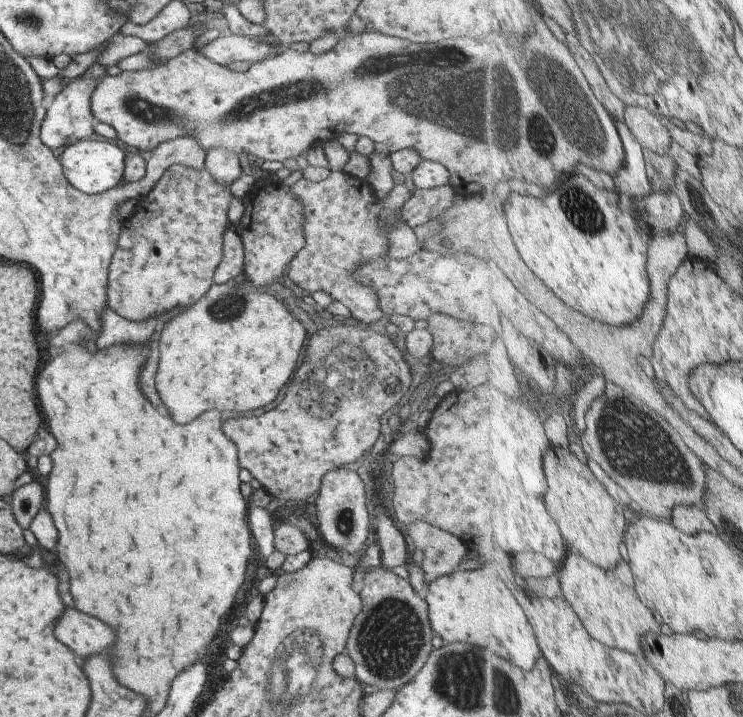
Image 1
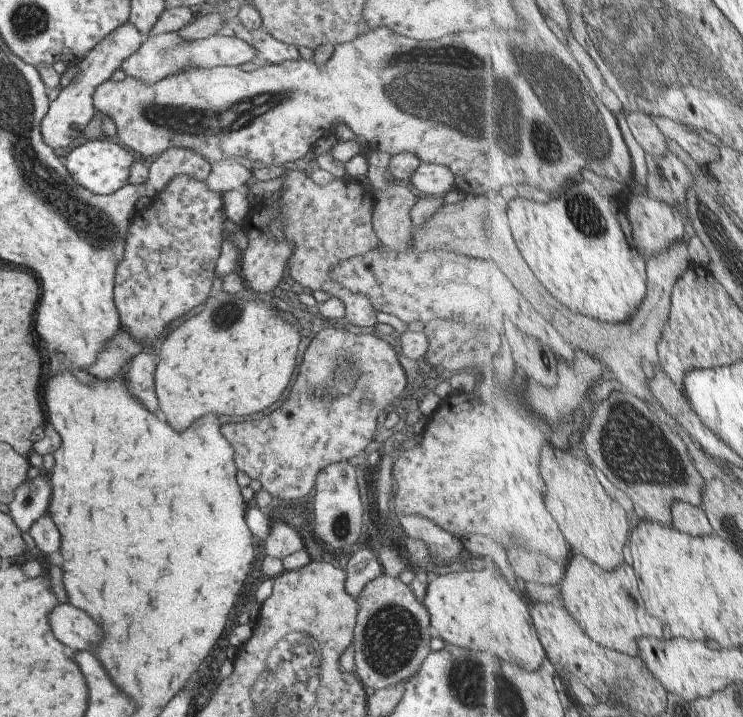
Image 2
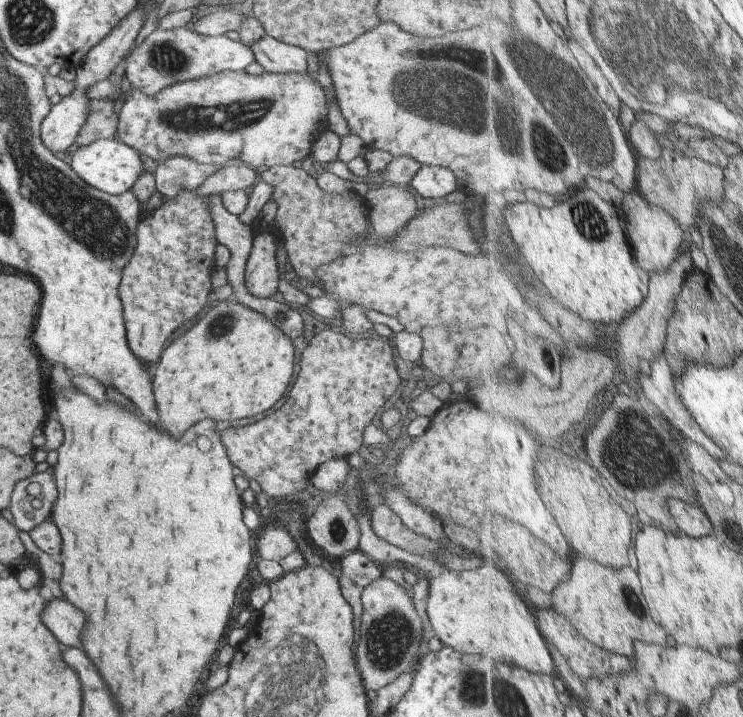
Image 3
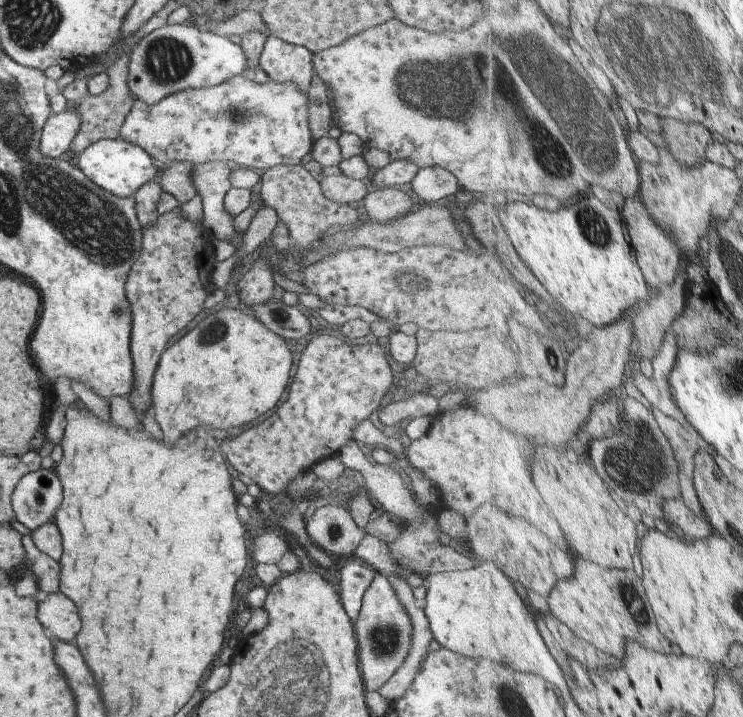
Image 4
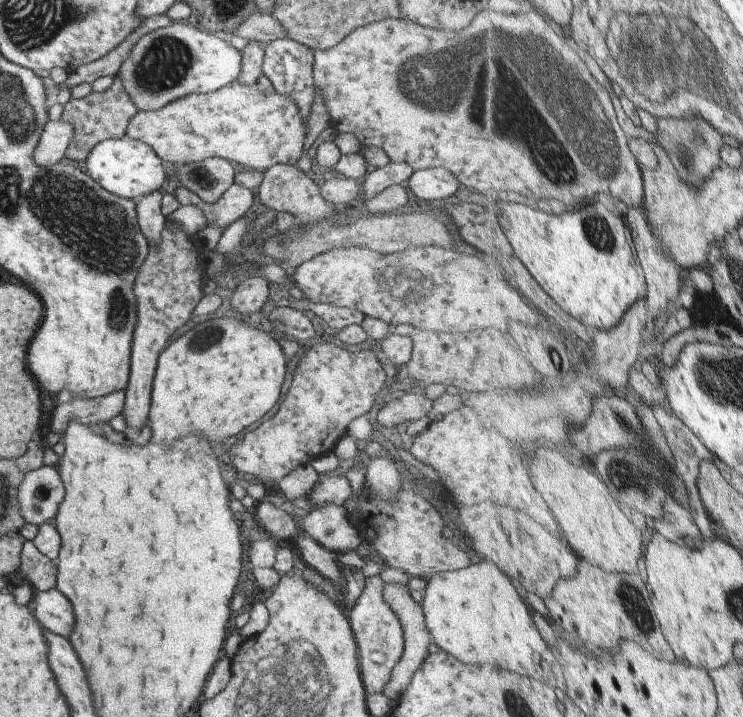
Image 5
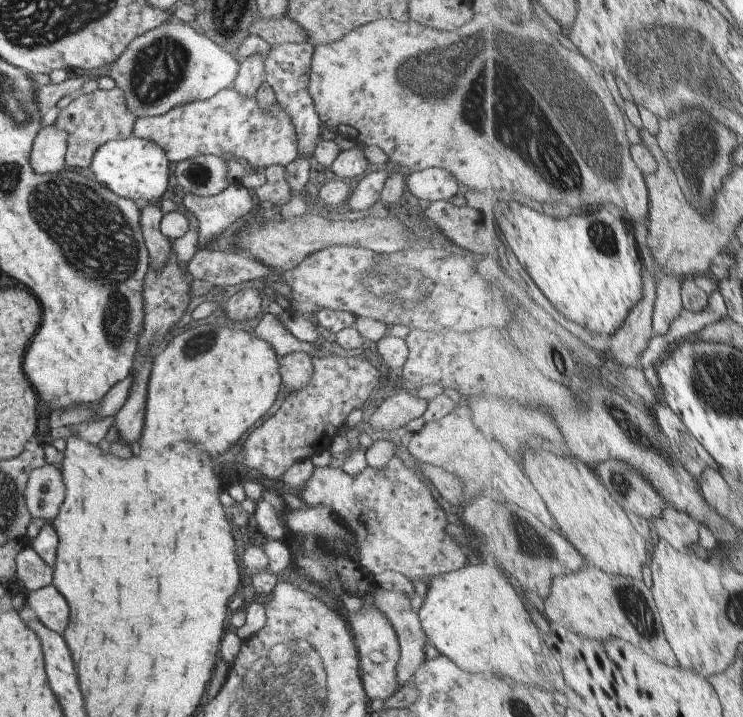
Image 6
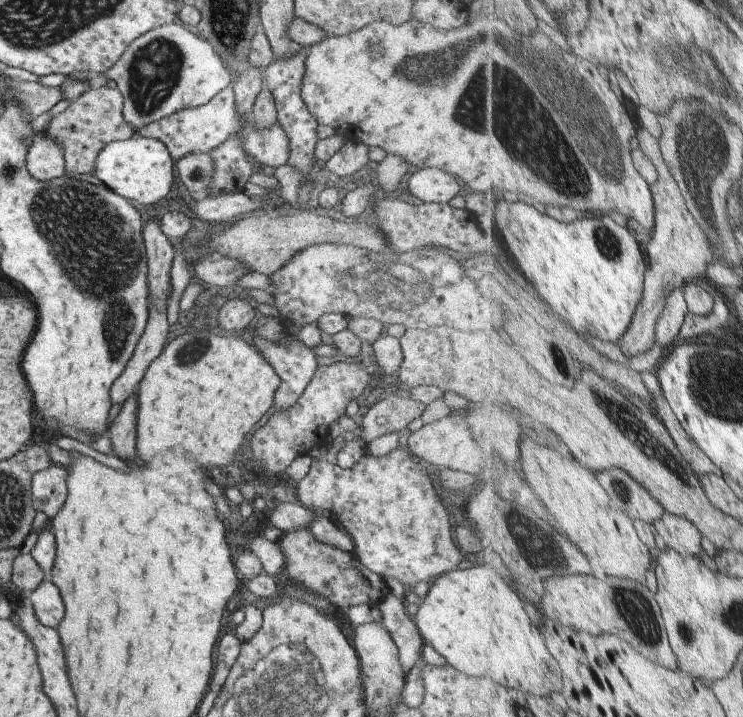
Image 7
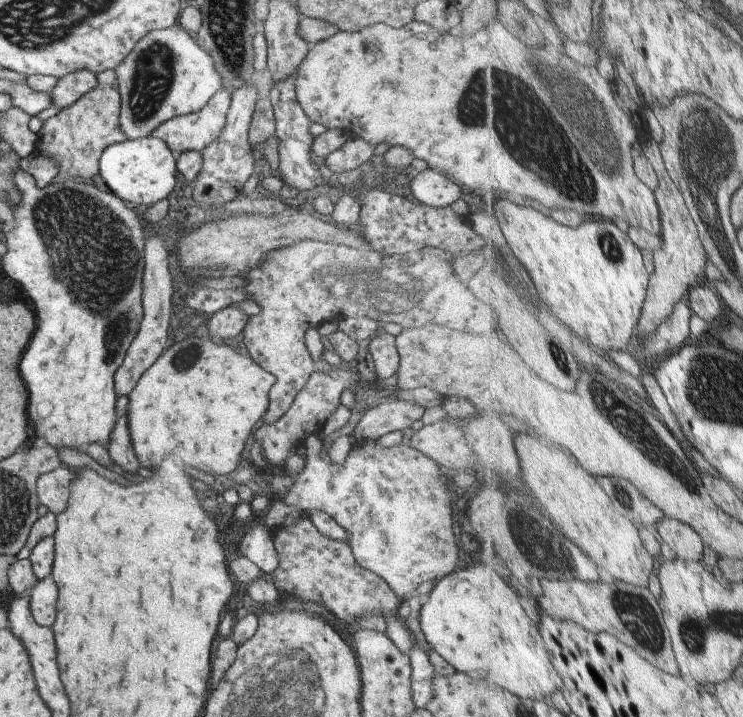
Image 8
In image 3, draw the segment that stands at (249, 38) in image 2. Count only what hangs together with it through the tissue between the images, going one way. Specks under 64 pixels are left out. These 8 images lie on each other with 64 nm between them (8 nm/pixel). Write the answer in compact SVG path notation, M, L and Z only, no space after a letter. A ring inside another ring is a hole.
M263 36L250 46L255 62L267 72L306 72L309 52L294 45Z

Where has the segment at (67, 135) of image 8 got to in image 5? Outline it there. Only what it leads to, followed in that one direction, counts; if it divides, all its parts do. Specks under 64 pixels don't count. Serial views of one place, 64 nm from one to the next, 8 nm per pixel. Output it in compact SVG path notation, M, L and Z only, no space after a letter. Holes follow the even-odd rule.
M117 74L113 76L115 81L112 86L104 92L92 91L89 95L82 98L71 98L64 106L61 115L62 121L69 122L74 127L74 136L68 145L66 159L70 162L82 166L88 158L90 151L99 142L106 139L121 139L126 136L131 118L135 117L137 108L130 100L121 79Z

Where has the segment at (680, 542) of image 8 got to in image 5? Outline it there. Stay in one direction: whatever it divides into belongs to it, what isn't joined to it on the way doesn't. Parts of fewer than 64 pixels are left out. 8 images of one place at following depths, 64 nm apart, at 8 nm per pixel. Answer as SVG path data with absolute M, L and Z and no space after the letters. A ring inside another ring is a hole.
M671 493L664 503L664 516L651 522L654 529L675 543L683 543L683 538L702 541L702 532L698 523L694 522L693 512L678 502Z

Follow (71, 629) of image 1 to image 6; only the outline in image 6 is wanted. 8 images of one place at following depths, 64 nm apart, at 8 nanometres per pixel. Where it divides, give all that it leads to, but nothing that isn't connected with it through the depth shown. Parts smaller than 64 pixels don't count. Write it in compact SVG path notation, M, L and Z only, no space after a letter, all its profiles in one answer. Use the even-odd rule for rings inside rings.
M50 584L40 590L29 591L25 597L25 606L32 608L40 622L56 632L64 632L68 624L68 604L62 594Z

